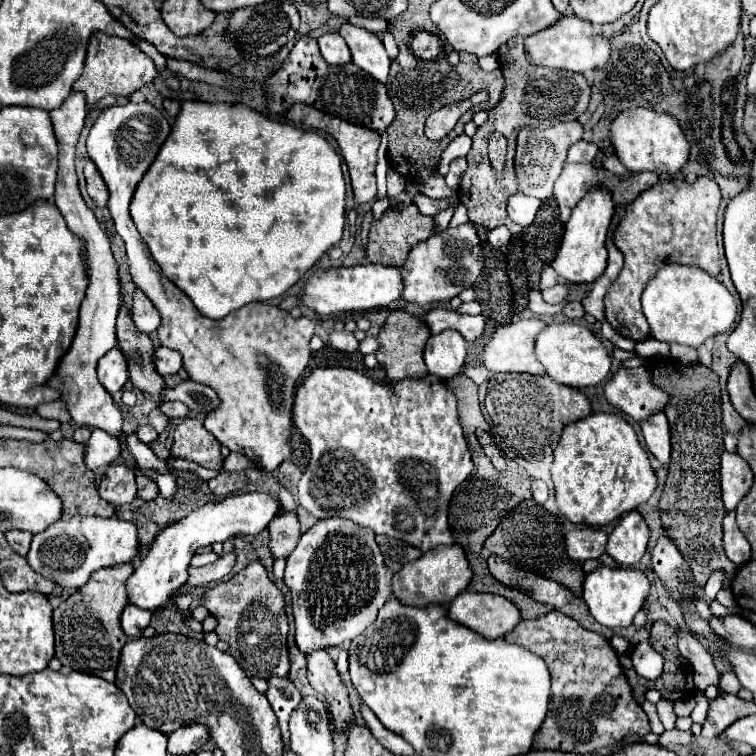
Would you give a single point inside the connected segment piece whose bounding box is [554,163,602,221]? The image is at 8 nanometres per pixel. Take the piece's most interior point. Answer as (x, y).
(574, 180)

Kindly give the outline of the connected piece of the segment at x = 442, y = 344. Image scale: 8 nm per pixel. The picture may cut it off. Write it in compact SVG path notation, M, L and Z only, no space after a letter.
M454 329L432 335L424 347L424 361L428 371L436 377L450 379L458 375L466 361L464 337Z

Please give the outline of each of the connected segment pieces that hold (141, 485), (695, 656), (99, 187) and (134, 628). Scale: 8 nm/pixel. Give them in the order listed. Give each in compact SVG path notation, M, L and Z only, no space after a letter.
M136 475L136 483L138 483L138 497L142 501L150 501L158 495L158 487L152 479L148 479L146 475Z
M678 631L678 649L682 657L686 657L692 663L694 685L698 691L704 691L710 685L718 685L720 673L714 665L712 655L688 631Z
M88 159L86 165L84 165L84 177L86 177L86 189L88 189L88 195L92 197L92 201L98 205L98 207L106 207L108 203L108 189L102 181L102 175L98 173L96 165Z
M128 603L124 607L124 611L122 611L120 623L122 623L124 633L130 639L138 639L140 637L140 631L150 625L150 617L152 617L152 613L148 609L138 609L138 607L134 607L134 605Z

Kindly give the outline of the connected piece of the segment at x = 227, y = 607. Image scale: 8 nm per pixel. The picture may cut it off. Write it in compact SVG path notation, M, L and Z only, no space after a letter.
M252 561L230 581L218 583L216 587L208 589L202 597L202 605L218 617L218 637L230 643L228 653L248 675L266 681L270 677L288 677L290 653L284 601L278 587L268 579L266 569L260 561Z

